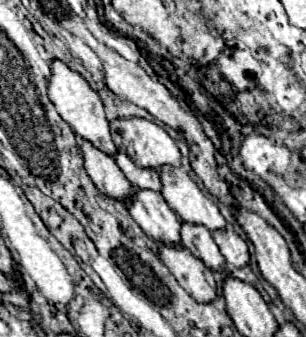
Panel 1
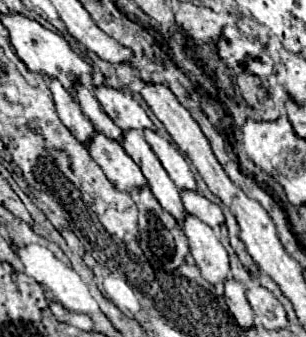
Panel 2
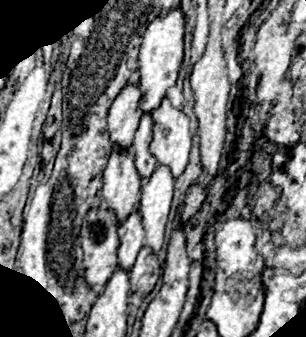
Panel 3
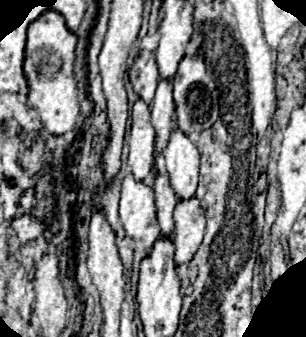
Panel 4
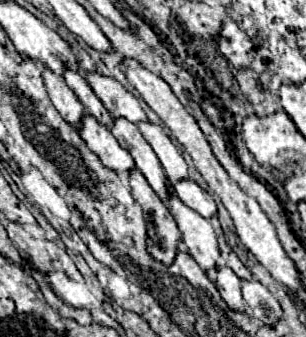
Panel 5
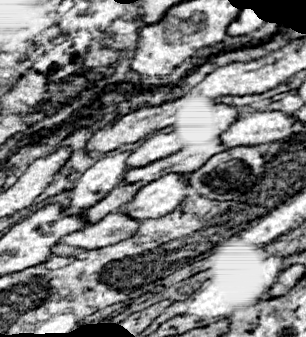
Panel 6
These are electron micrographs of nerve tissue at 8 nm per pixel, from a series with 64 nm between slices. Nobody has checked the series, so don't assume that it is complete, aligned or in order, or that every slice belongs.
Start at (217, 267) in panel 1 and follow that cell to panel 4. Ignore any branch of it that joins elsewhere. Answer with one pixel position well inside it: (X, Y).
(163, 107)

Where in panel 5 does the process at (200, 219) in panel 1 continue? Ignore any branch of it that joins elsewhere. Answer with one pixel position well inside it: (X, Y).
(170, 156)

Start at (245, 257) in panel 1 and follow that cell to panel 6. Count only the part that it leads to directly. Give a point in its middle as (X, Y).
(223, 115)

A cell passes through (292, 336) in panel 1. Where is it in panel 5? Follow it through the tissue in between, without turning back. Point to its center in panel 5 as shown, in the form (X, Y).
(265, 307)

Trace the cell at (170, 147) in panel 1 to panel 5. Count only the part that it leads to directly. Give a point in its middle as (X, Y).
(120, 104)

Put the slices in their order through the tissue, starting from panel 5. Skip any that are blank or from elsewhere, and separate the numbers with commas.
5, 2, 6, 4, 3, 1

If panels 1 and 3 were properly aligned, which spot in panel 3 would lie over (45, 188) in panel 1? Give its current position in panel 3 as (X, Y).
(69, 98)

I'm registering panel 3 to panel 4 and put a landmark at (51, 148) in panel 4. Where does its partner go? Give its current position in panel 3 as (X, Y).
(251, 205)

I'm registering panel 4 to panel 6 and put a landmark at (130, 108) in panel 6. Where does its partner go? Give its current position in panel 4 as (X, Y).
(89, 159)

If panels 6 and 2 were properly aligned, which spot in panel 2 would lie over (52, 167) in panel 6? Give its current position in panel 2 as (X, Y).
(132, 70)

